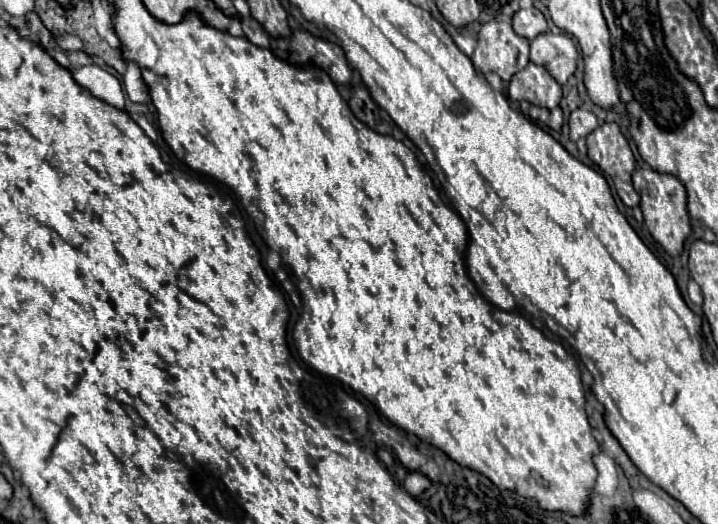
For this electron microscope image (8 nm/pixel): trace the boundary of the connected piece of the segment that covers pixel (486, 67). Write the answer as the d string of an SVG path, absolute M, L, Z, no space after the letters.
M490 20L478 32L478 46L470 60L478 72L496 72L504 82L508 82L520 64L526 64L526 52L530 62L530 42L520 38L508 22Z

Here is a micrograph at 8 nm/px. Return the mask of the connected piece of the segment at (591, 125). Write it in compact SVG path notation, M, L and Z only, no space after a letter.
M574 110L570 114L570 120L568 120L568 126L570 126L570 138L576 142L580 136L588 136L592 130L598 128L598 120L592 112L588 110Z

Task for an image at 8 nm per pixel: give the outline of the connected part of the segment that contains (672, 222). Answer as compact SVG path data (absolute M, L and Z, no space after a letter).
M652 168L636 170L632 180L634 180L636 192L640 194L640 208L650 234L670 256L680 256L684 250L686 238L692 234L692 224L688 214L688 196L686 196L684 184L676 176L660 174Z

